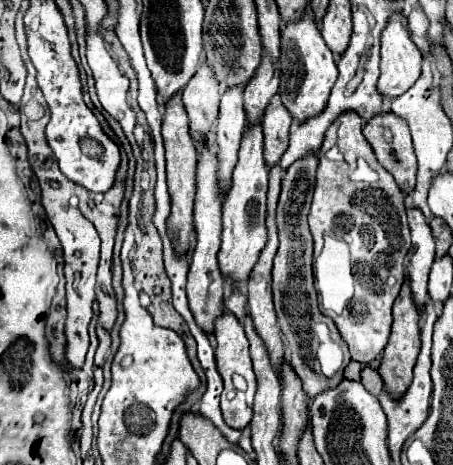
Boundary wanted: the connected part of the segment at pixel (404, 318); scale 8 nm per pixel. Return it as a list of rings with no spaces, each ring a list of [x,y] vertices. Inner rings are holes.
[[[408,280],[404,282],[402,286],[402,292],[398,294],[396,302],[394,302],[394,324],[392,324],[392,334],[390,334],[390,340],[388,340],[388,346],[382,354],[382,360],[380,360],[380,376],[384,380],[384,390],[390,394],[392,400],[400,400],[402,394],[406,394],[406,388],[410,386],[410,380],[412,380],[412,368],[416,364],[416,356],[420,352],[420,314],[418,314],[418,308],[414,306],[412,302],[412,294],[410,294],[410,286],[408,286]]]

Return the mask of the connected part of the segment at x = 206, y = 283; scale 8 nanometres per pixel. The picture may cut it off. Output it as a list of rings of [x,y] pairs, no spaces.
[[[208,144],[198,148],[198,168],[196,168],[196,202],[194,202],[194,222],[196,222],[196,248],[190,256],[190,270],[188,270],[188,306],[190,312],[194,312],[196,324],[210,336],[214,334],[214,322],[218,316],[224,312],[224,290],[222,290],[222,274],[218,268],[216,254],[220,250],[220,232],[222,232],[222,222],[220,222],[220,206],[222,198],[218,196],[218,176],[216,176],[216,166],[218,158],[216,154],[208,148]]]

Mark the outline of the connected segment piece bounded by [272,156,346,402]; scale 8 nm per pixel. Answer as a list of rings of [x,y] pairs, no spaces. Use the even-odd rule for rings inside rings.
[[[306,156],[306,158],[298,160],[298,162],[294,162],[284,174],[282,192],[280,192],[280,200],[278,200],[278,212],[276,212],[280,248],[276,252],[274,270],[272,270],[274,308],[276,308],[280,330],[282,330],[284,338],[286,338],[286,344],[288,344],[290,366],[300,376],[302,388],[304,388],[304,392],[306,392],[310,402],[312,402],[314,396],[318,396],[318,392],[334,388],[336,382],[340,380],[340,374],[336,374],[336,378],[326,378],[320,372],[320,364],[318,364],[318,356],[316,356],[318,344],[316,344],[316,338],[312,334],[312,326],[316,322],[328,324],[328,328],[332,332],[332,338],[336,342],[340,342],[344,346],[344,350],[346,350],[346,344],[340,338],[334,322],[330,318],[322,316],[320,310],[318,310],[318,304],[316,304],[316,290],[314,290],[314,278],[312,278],[312,248],[314,248],[314,240],[312,240],[310,228],[308,228],[308,210],[310,210],[312,192],[314,192],[316,166],[318,166],[316,156]]]

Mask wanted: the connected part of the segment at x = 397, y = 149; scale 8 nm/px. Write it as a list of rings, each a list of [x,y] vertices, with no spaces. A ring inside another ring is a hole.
[[[380,114],[364,126],[364,136],[400,190],[410,194],[416,184],[416,156],[406,122],[394,114]]]

